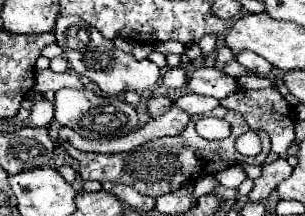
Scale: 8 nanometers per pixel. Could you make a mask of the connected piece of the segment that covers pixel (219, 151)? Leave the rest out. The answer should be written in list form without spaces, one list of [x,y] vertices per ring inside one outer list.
[[[223,106],[215,108],[209,112],[209,116],[219,116],[223,120],[227,120],[231,124],[231,136],[223,138],[223,140],[205,140],[195,132],[195,122],[201,116],[193,116],[187,124],[187,128],[173,138],[159,138],[159,140],[151,140],[141,144],[139,148],[131,150],[131,152],[121,152],[121,154],[93,154],[93,152],[79,152],[77,148],[73,148],[69,142],[61,142],[61,146],[67,150],[69,156],[73,156],[75,160],[79,160],[79,174],[83,180],[111,180],[111,182],[119,182],[119,184],[127,184],[133,186],[137,192],[141,194],[149,194],[153,198],[169,194],[173,190],[177,190],[179,186],[187,184],[187,182],[195,182],[199,176],[205,174],[215,174],[219,170],[229,168],[235,162],[249,162],[249,164],[263,164],[267,154],[271,152],[271,142],[269,136],[263,130],[257,130],[257,136],[261,140],[261,152],[257,156],[243,156],[237,152],[235,148],[235,140],[249,130],[249,124],[243,120],[243,116],[239,112],[227,110]]]

